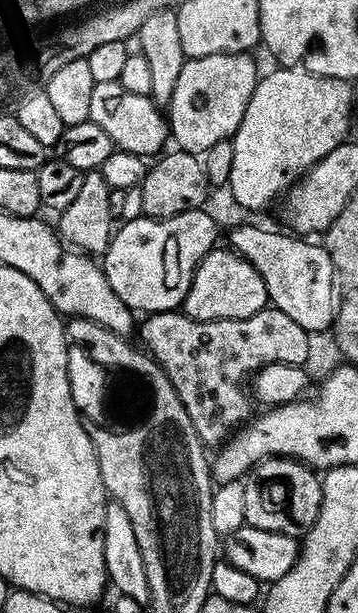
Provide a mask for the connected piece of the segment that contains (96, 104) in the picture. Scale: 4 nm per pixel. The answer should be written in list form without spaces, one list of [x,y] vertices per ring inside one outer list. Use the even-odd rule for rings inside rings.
[[[97,82],[95,84],[95,88],[91,92],[89,121],[99,124],[99,128],[103,128],[103,132],[107,132],[107,136],[111,136],[116,149],[142,156],[160,155],[166,149],[165,138],[167,142],[171,134],[166,115],[149,95],[135,96],[131,92],[120,89],[116,82]]]

